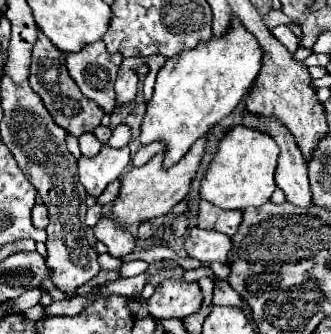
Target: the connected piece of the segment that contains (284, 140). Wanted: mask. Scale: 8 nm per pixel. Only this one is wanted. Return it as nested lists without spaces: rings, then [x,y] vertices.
[[[242,114],[242,124],[246,128],[260,128],[262,132],[270,134],[276,144],[280,146],[278,166],[276,166],[276,184],[284,190],[286,200],[296,206],[308,206],[312,202],[310,186],[308,186],[308,170],[304,164],[304,156],[300,154],[300,148],[296,142],[292,142],[292,134],[280,126],[274,118],[268,118],[268,122],[260,122],[256,114]]]

